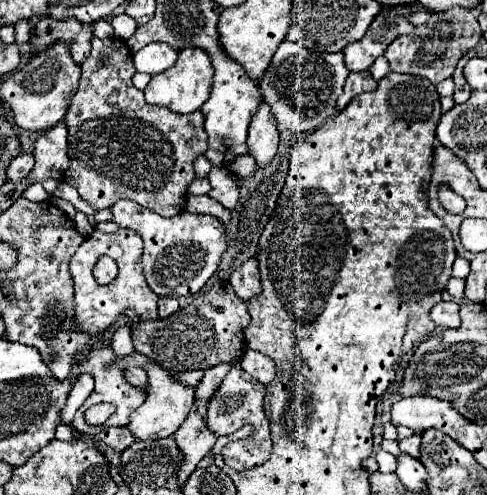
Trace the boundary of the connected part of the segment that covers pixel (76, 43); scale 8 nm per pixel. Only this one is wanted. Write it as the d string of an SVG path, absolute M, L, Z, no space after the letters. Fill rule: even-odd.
M46 17L36 23L36 37L30 41L30 53L38 55L46 51L50 45L64 41L66 47L70 47L74 63L82 65L90 51L90 39L92 39L92 25L82 25L76 19L56 21L52 17Z

